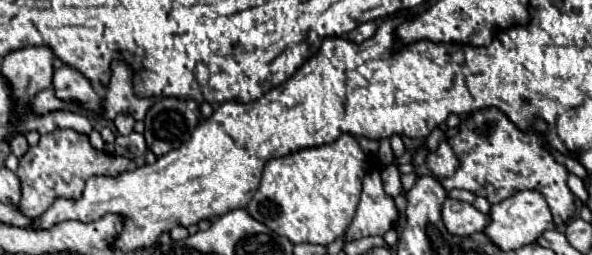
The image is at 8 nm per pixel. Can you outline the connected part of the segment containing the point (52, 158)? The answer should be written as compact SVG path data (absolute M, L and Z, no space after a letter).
M54 130L50 134L40 136L40 142L36 146L30 146L28 152L18 160L16 176L22 184L22 198L18 210L28 218L36 218L58 196L78 200L82 196L84 182L90 176L116 176L134 168L136 162L130 158L96 150L86 134L78 134L74 130Z

